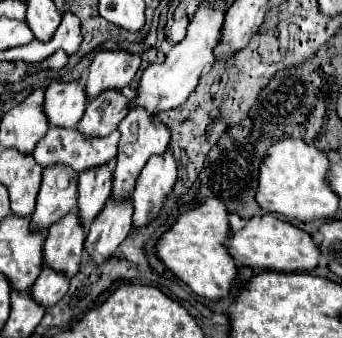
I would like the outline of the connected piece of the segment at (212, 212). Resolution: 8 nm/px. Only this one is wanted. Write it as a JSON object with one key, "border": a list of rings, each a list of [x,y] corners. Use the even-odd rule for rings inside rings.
{"border":[[[207,199],[199,207],[179,215],[175,225],[161,237],[157,255],[181,281],[193,289],[193,293],[205,299],[223,299],[239,283],[239,269],[225,247],[229,239],[229,211],[219,199]]]}

